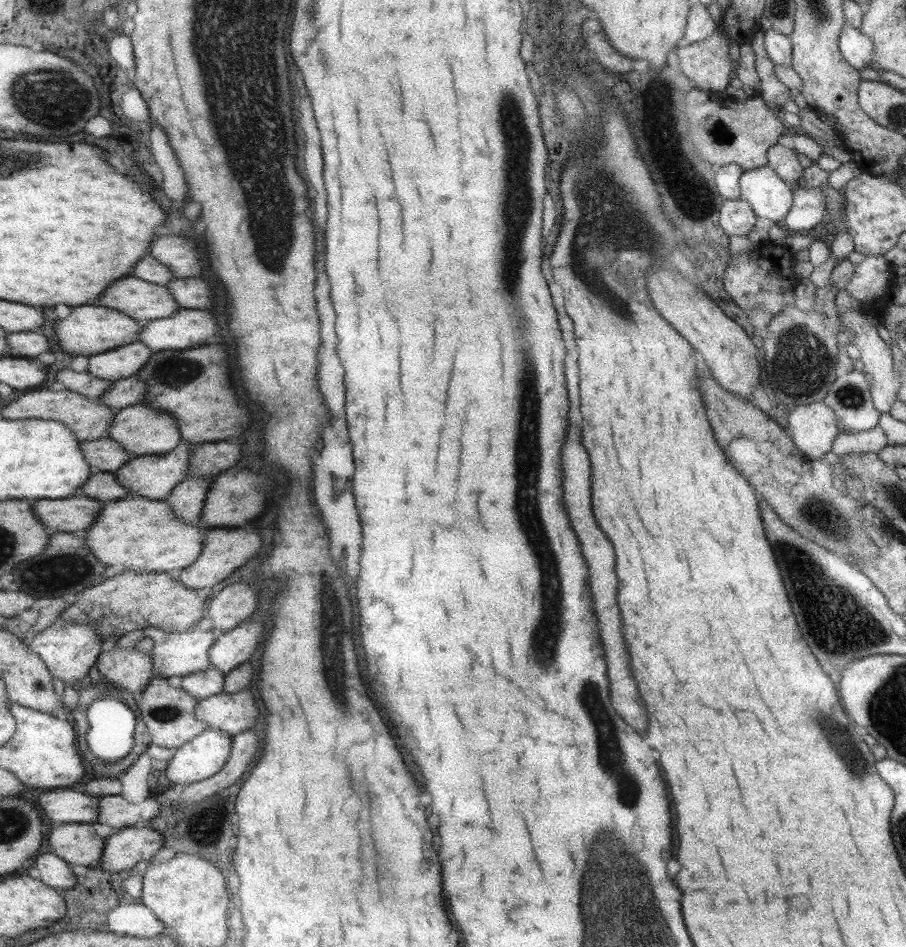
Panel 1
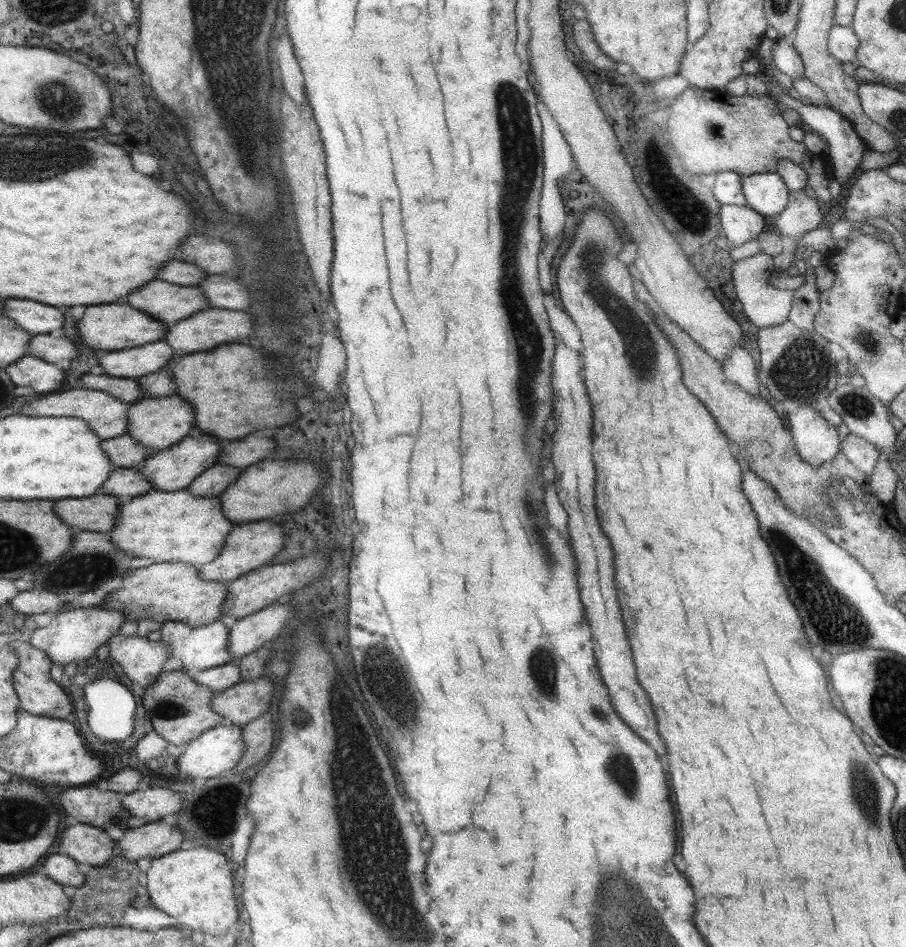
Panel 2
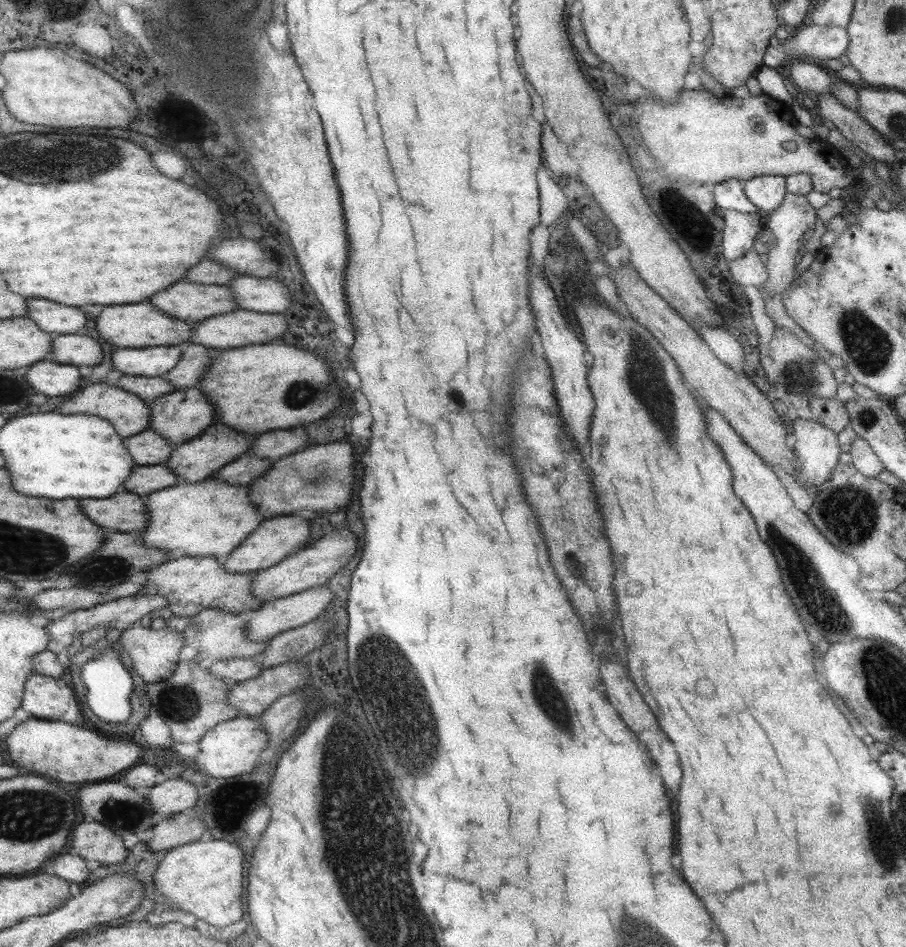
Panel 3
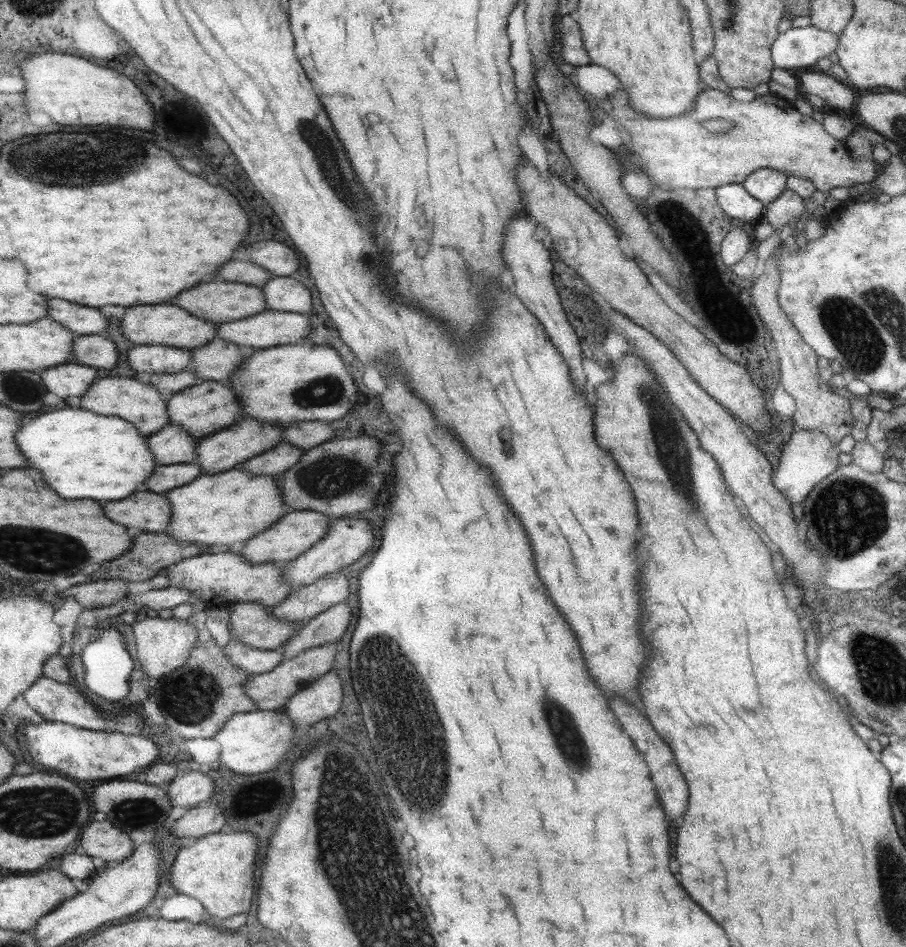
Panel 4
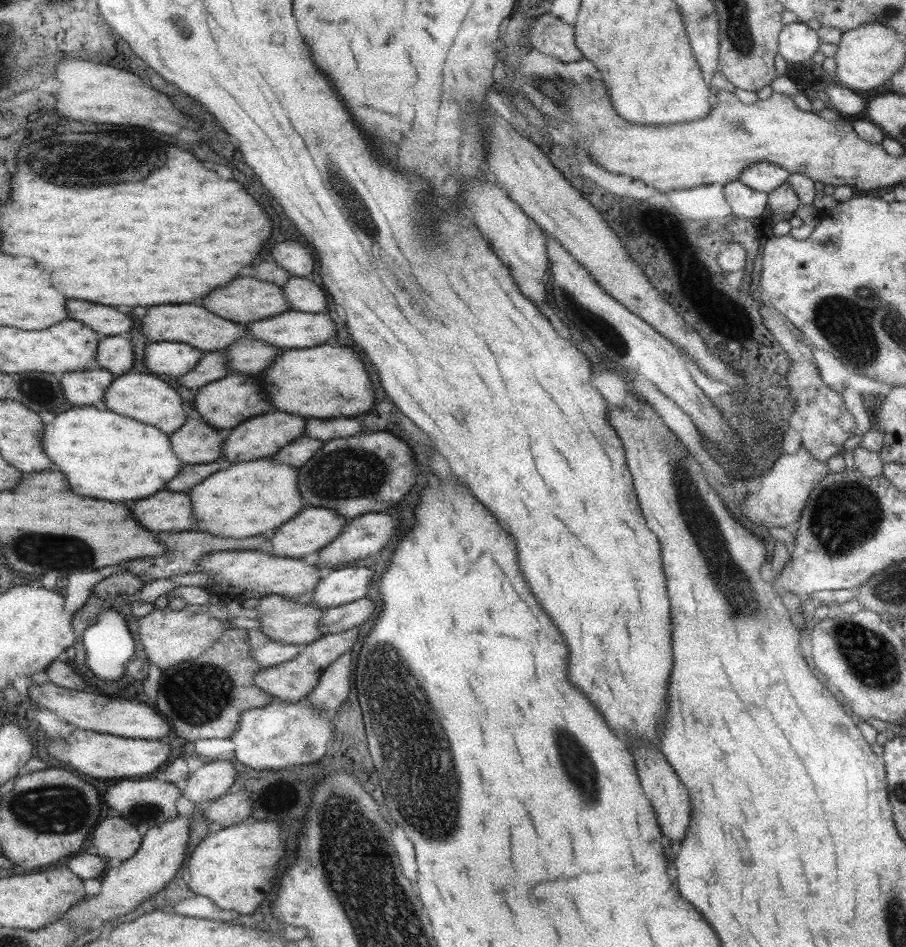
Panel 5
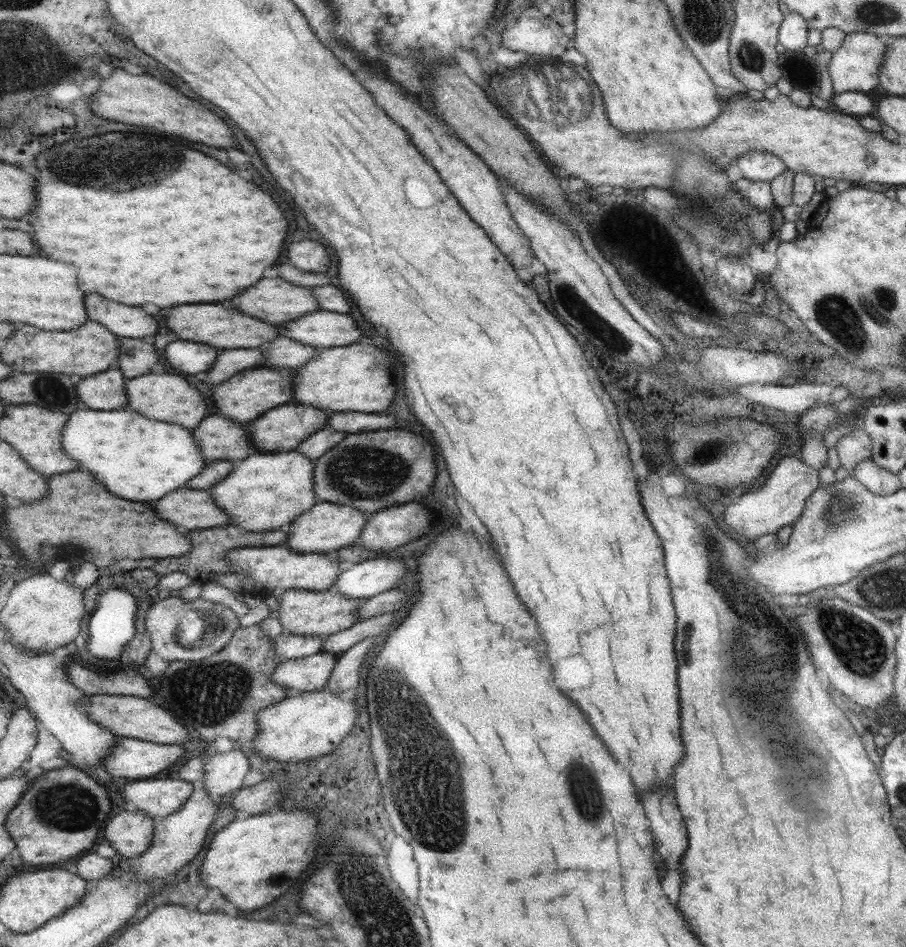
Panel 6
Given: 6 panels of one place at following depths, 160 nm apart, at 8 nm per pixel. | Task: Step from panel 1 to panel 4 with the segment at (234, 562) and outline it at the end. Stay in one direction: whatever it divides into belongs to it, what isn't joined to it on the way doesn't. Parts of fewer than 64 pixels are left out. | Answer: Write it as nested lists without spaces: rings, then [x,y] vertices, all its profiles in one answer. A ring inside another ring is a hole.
[[[285,510],[283,514],[265,530],[254,534],[245,541],[239,554],[251,564],[269,561],[292,561],[302,552],[311,548],[329,530],[331,519],[312,510]]]

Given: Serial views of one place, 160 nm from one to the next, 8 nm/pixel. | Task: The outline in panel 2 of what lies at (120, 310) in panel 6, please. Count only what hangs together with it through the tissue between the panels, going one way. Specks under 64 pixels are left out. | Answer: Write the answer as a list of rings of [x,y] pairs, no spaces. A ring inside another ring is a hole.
[[[19,298],[3,300],[3,316],[15,320],[15,324],[19,324],[30,334],[45,334],[57,330],[63,322],[63,316],[57,308]]]

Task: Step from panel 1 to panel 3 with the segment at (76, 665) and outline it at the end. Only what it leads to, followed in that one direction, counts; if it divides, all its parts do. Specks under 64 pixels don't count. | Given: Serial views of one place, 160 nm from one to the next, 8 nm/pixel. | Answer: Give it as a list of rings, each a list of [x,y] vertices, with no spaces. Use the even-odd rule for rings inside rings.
[[[126,596],[123,598],[117,598],[111,601],[105,601],[101,604],[92,606],[86,609],[72,610],[71,614],[65,614],[61,618],[55,618],[55,620],[49,620],[43,622],[45,631],[47,631],[48,640],[47,650],[55,654],[59,654],[64,648],[71,646],[73,637],[77,636],[77,633],[84,633],[86,631],[93,630],[97,627],[105,627],[105,629],[117,629],[123,631],[136,625],[139,619],[143,619],[149,612],[155,609],[165,608],[166,600],[159,596]]]

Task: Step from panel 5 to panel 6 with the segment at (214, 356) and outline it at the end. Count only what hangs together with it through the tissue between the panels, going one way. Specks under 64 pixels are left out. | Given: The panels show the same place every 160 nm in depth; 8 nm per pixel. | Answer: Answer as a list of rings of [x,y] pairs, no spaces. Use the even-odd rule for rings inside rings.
[[[260,347],[222,349],[220,354],[215,357],[213,364],[203,371],[203,374],[197,373],[195,380],[205,382],[210,386],[219,384],[243,369],[259,366],[261,357]]]

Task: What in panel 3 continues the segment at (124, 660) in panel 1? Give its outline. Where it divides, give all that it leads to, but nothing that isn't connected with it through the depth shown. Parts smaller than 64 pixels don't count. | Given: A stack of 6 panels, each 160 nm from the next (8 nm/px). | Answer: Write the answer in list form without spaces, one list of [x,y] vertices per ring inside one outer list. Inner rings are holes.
[[[136,625],[129,629],[121,631],[118,642],[131,659],[131,666],[137,676],[141,676],[143,682],[160,682],[169,678],[174,673],[177,662],[177,655],[180,649],[185,645],[183,632],[164,628],[160,630],[151,630],[151,628],[142,628]]]

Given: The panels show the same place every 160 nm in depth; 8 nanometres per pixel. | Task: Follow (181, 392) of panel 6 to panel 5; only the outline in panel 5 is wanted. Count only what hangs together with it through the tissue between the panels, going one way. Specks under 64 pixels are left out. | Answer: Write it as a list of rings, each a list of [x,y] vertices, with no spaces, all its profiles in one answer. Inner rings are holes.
[[[130,371],[115,376],[104,390],[100,407],[153,426],[165,434],[172,433],[187,420],[188,408],[181,403],[177,392],[155,374]]]

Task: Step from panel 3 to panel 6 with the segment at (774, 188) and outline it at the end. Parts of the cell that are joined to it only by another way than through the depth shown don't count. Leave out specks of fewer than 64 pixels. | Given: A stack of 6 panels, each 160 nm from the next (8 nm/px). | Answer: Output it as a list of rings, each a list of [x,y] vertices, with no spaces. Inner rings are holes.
[[[749,151],[743,156],[738,156],[736,162],[741,176],[753,182],[770,183],[786,169],[780,158],[764,151]]]

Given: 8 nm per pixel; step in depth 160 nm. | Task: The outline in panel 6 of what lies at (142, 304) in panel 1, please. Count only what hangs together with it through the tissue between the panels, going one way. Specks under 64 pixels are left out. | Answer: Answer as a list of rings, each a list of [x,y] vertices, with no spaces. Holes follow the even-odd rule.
[[[259,278],[259,282],[255,282],[255,286],[251,286],[249,290],[243,290],[241,294],[237,294],[231,300],[221,302],[221,306],[237,308],[237,310],[241,310],[243,314],[247,314],[251,318],[259,318],[263,322],[275,325],[289,322],[302,314],[319,309],[308,287],[293,286],[293,284],[289,284],[281,278]]]

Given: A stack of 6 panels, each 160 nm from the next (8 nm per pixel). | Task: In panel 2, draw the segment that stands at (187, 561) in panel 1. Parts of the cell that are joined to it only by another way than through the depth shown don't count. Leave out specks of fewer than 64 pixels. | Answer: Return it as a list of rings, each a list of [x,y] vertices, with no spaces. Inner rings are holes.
[[[151,489],[142,495],[120,502],[116,519],[107,535],[114,548],[134,558],[151,558],[156,563],[184,562],[198,567],[211,562],[217,556],[232,526],[233,523],[223,516],[218,496],[195,496],[186,489],[173,492]]]

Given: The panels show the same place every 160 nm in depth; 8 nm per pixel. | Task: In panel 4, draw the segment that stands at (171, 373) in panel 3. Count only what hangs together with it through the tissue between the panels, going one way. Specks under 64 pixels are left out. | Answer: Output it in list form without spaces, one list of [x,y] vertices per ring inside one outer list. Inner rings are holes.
[[[219,338],[210,340],[205,346],[192,349],[190,352],[190,362],[191,366],[193,366],[194,376],[198,379],[196,382],[205,382],[206,380],[221,382],[240,363],[239,360],[247,358],[253,351],[254,349],[249,346],[237,346],[226,340],[219,340]]]

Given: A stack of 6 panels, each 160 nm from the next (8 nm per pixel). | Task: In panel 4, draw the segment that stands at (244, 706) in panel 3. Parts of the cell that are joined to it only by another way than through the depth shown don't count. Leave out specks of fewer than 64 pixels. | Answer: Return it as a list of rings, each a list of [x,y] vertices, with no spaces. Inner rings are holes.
[[[336,642],[327,645],[313,647],[303,650],[303,652],[296,654],[293,658],[283,658],[273,670],[263,674],[249,674],[247,682],[243,686],[243,694],[246,694],[252,701],[254,701],[253,711],[266,710],[273,711],[281,709],[284,702],[292,696],[294,692],[302,689],[305,685],[314,682],[318,677],[332,670],[333,656],[336,653]]]

